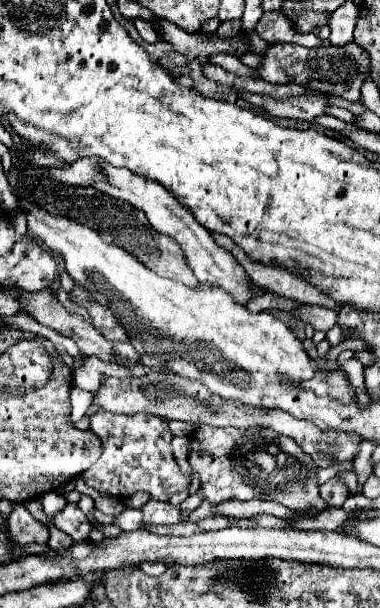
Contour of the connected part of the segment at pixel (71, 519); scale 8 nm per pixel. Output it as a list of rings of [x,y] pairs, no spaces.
[[[67,503],[63,511],[55,513],[53,525],[57,529],[65,531],[67,535],[71,535],[73,541],[87,541],[89,531],[93,529],[91,521],[85,517],[85,513],[75,503]]]

